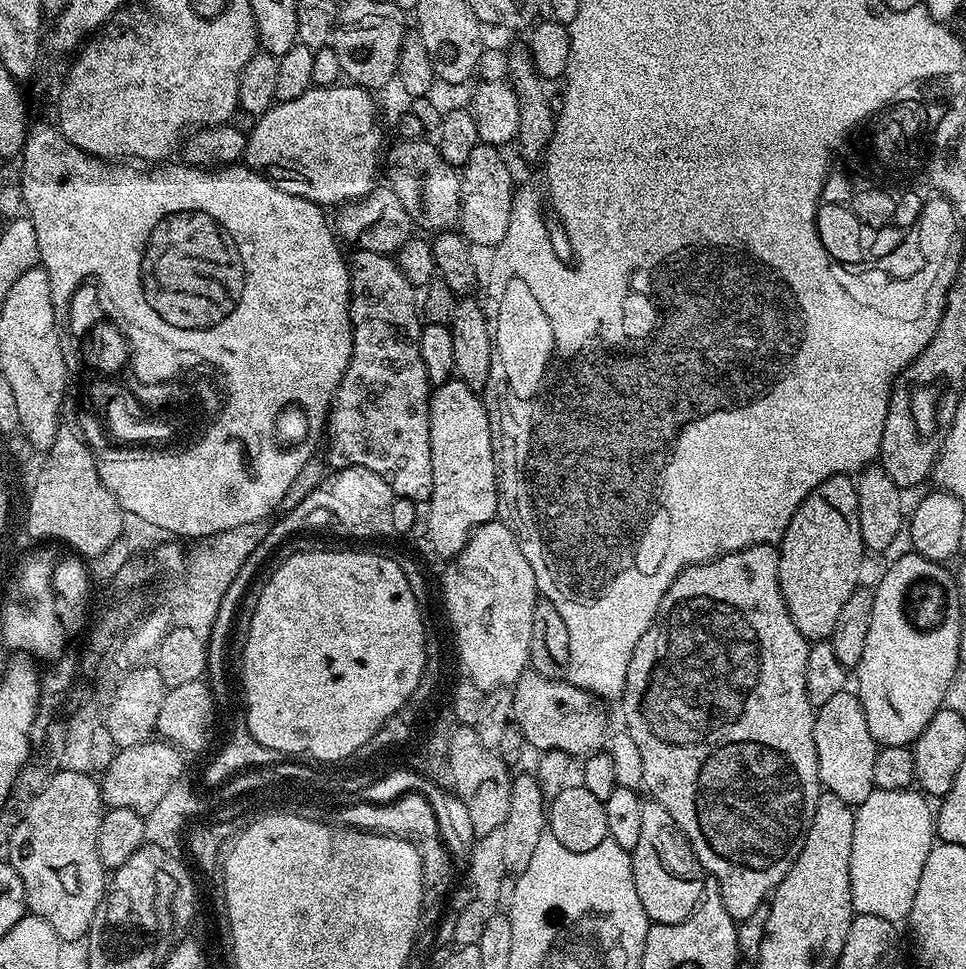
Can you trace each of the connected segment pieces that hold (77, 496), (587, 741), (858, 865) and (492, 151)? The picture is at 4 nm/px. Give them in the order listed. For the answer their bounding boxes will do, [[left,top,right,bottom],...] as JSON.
[[26,431,125,558],[512,670,610,758],[850,788,934,925],[459,144,512,250]]

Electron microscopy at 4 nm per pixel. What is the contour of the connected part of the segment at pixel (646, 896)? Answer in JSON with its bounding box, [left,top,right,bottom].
[630,798,704,924]

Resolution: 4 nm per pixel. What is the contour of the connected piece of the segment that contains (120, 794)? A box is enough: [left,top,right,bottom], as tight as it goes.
[100,740,185,815]

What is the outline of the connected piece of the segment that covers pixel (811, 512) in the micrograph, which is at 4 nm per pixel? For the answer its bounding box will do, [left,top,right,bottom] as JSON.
[778,474,866,642]

